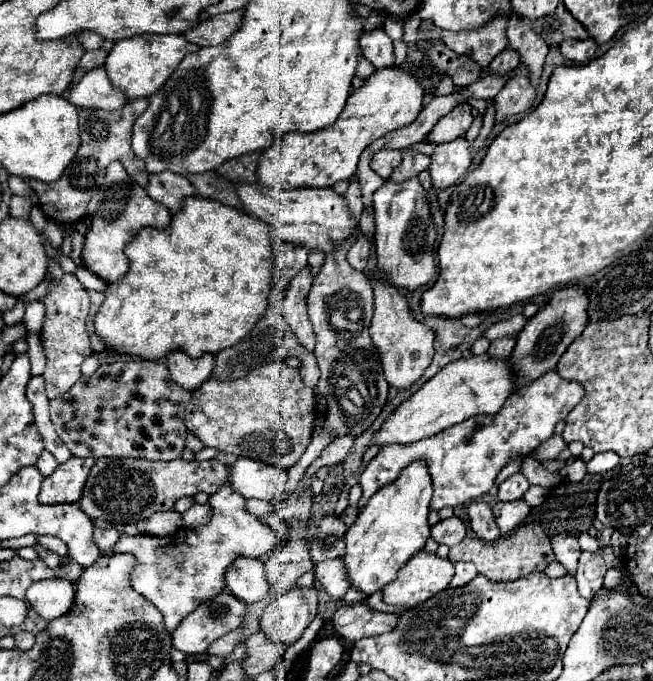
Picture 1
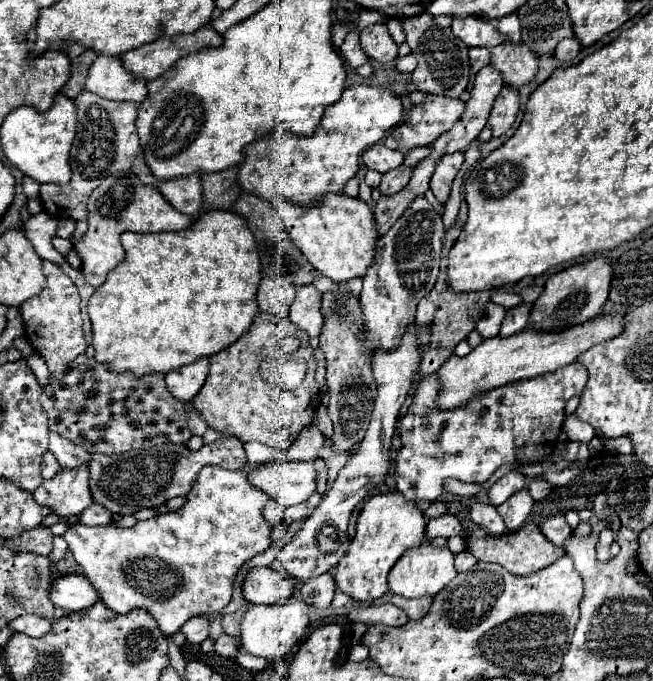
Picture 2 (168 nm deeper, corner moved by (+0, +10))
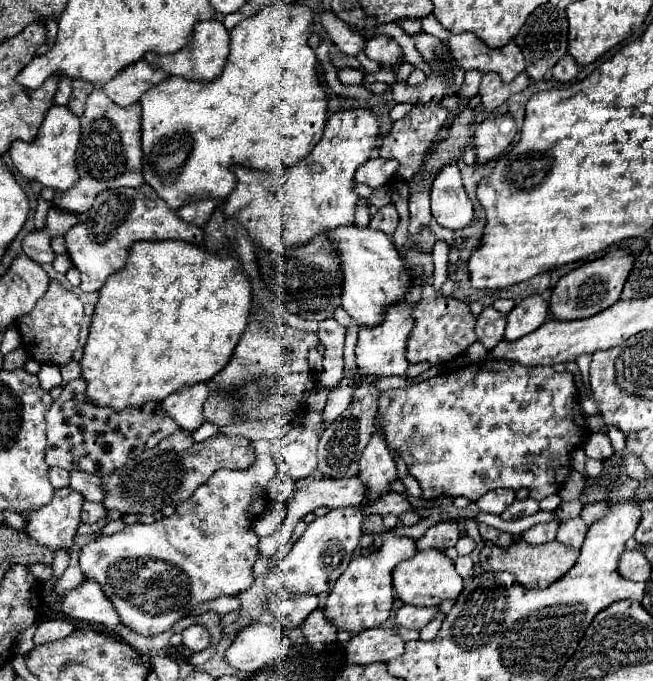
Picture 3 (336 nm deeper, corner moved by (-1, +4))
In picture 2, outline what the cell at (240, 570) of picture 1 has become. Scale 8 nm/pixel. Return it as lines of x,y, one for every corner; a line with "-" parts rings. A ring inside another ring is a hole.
260,566
252,568
244,582
244,598
250,604
274,604
282,606
294,596
298,588
296,580
282,578
274,568

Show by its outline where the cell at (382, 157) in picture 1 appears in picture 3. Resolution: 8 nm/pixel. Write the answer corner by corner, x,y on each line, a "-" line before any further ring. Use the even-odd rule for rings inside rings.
373,156
363,166
359,166
359,170
355,172
355,182
367,184
371,188
379,188
379,186
385,186
395,176
397,168
399,168
399,162

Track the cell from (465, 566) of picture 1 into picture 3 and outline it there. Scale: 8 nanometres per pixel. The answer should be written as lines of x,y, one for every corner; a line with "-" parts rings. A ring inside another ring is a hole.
469,556
457,558
457,560
455,560
455,568
457,568
457,572
459,572
459,576
461,576
463,580
471,578
473,572
475,572
475,564
473,564
473,560
471,560

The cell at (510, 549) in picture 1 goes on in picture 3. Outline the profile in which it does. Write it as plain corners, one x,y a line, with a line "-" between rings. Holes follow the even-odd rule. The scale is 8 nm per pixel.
517,540
507,550
501,550
497,544
487,542
479,554
479,564
483,570
513,574
517,578
517,582
521,582
525,588
545,588
545,586
553,584
555,580
559,580
575,564
577,556
579,556
577,550
563,546
557,540
547,542
547,544
539,544
539,546
531,546
529,542

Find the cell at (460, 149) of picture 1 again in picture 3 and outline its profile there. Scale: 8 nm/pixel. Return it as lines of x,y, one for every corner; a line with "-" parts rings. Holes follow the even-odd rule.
457,164
445,166
433,180
431,214
449,230
463,228
473,220
473,204
465,194

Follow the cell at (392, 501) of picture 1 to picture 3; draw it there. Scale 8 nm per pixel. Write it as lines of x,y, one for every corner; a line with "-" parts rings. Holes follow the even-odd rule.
385,530
383,534
379,534
379,540
381,546
369,556
359,556
357,560
349,562
347,570
339,576
325,602
327,618
331,618
339,628
345,628
353,634
371,626
379,626
389,618
395,600
391,588
391,572
399,562
411,558
417,552
413,538
397,536
393,534
393,530

